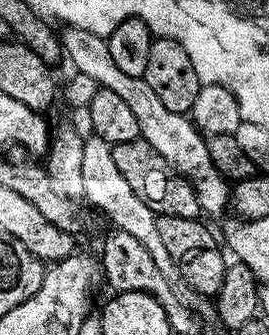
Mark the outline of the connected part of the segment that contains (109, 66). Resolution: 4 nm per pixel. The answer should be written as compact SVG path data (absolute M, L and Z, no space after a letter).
M64 26L61 31L61 42L66 62L71 62L78 74L93 77L96 85L113 89L113 93L118 93L129 104L130 111L137 117L141 138L149 145L153 145L153 149L157 149L157 153L161 153L161 157L169 161L175 172L183 176L189 185L193 185L200 212L207 214L208 211L211 215L219 215L223 210L228 210L228 180L224 179L217 165L213 165L213 161L209 158L207 139L195 128L190 118L181 113L173 113L173 109L165 109L164 103L157 98L157 93L153 93L153 89L149 89L144 79L129 77L120 70L112 60L104 36L79 30L76 27Z

